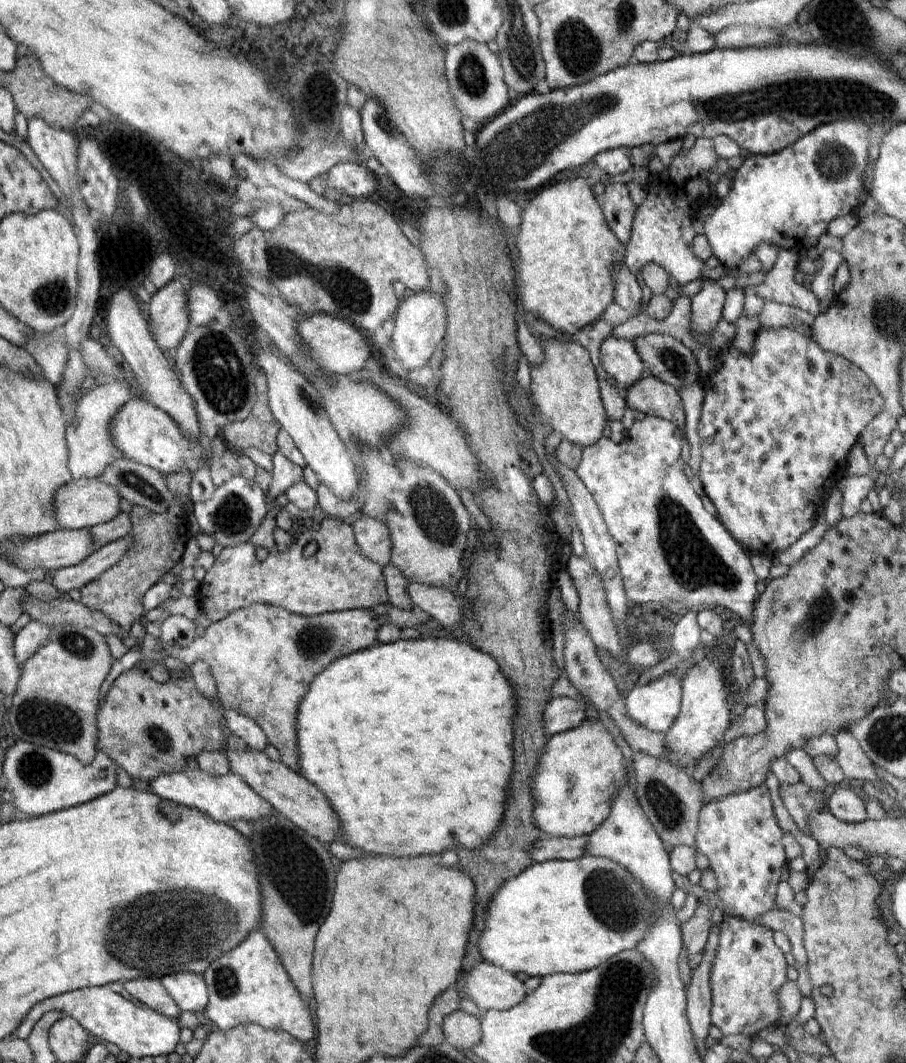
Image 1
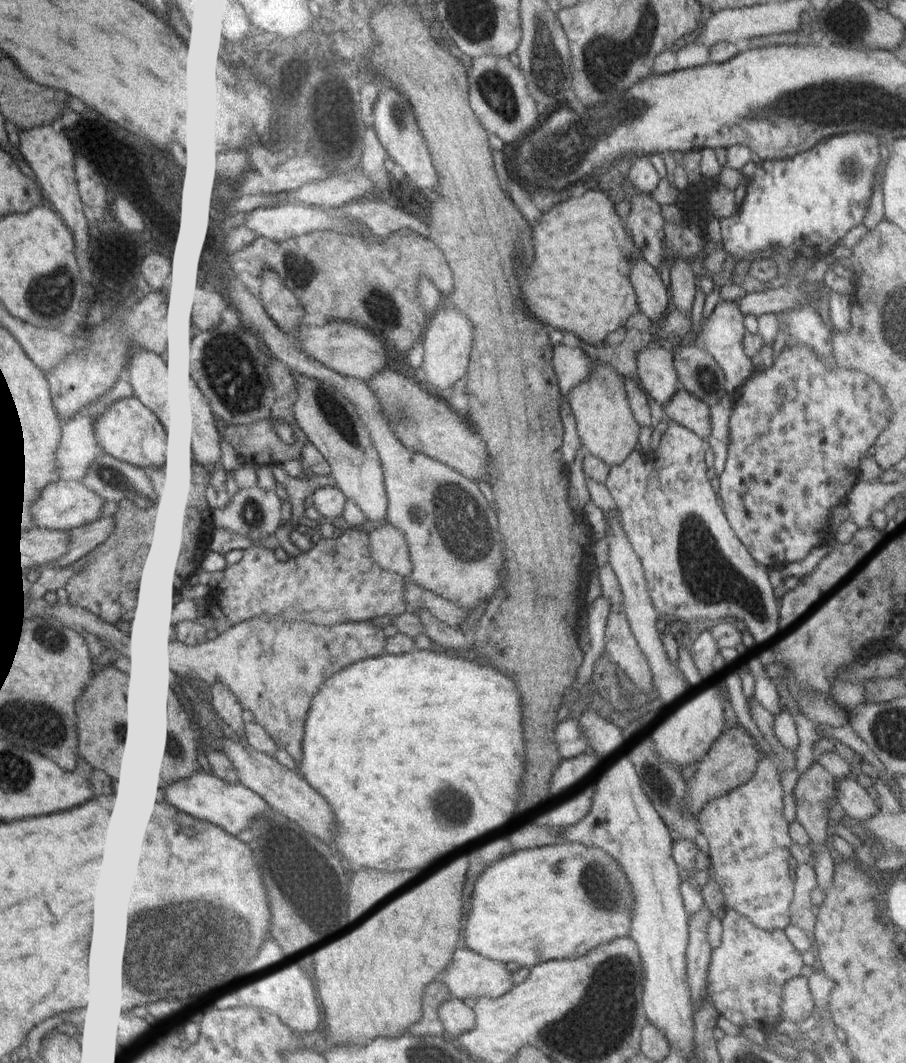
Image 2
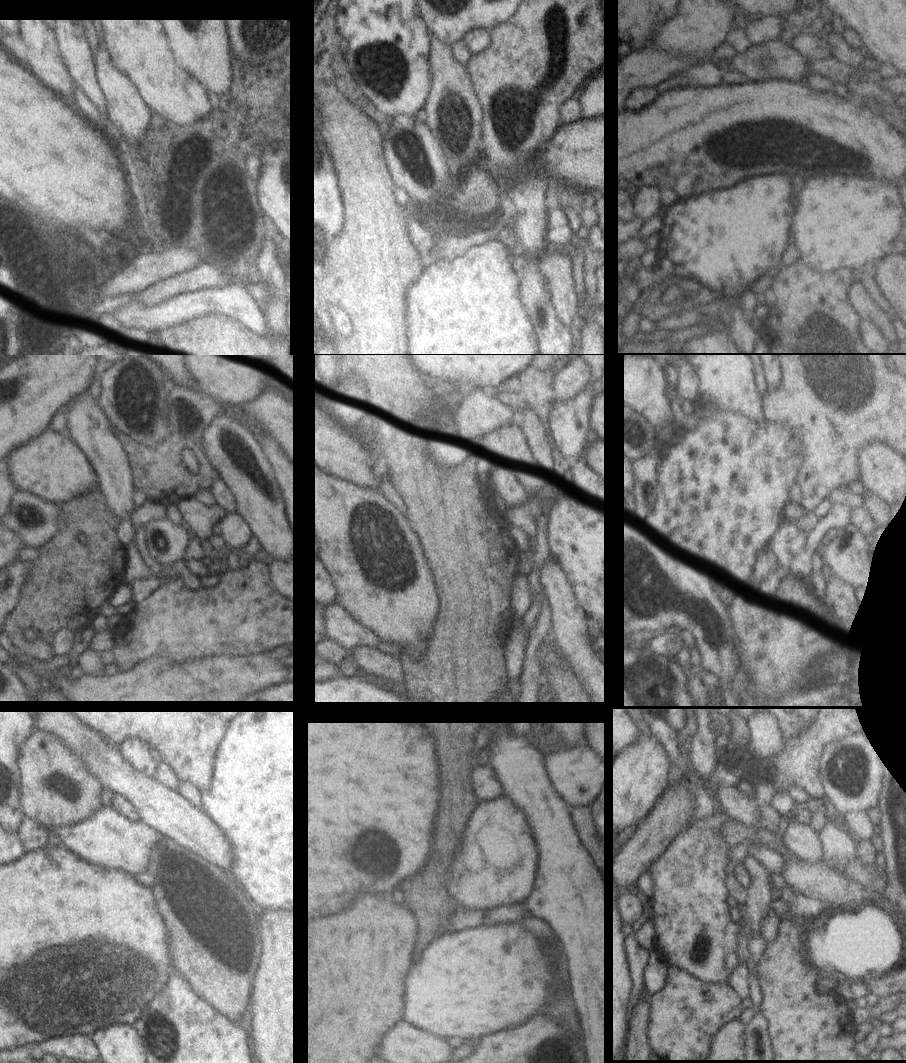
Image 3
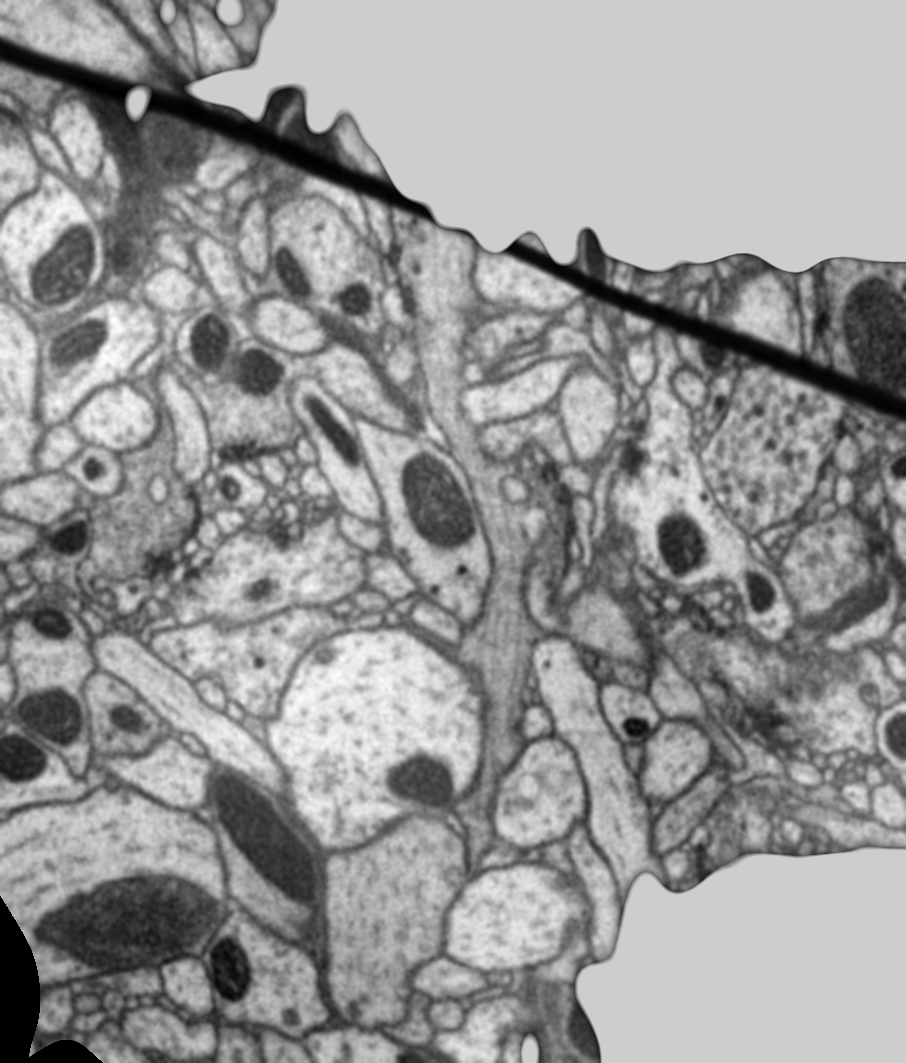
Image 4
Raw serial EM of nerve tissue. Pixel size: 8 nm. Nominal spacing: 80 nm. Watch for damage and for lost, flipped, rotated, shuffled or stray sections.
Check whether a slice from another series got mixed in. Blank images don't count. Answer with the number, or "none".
none

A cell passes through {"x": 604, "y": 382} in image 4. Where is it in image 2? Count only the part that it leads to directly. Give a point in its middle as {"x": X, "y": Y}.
{"x": 604, "y": 420}

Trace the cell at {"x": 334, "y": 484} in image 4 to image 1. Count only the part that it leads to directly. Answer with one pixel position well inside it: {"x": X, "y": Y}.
{"x": 295, "y": 403}

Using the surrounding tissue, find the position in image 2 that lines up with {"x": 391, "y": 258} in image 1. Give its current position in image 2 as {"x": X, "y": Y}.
{"x": 419, "y": 265}

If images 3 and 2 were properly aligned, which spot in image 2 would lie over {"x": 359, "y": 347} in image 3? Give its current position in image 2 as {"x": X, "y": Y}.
{"x": 457, "y": 291}

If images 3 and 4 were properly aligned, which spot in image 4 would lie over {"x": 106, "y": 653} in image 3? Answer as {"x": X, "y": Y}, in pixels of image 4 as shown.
{"x": 179, "y": 604}

